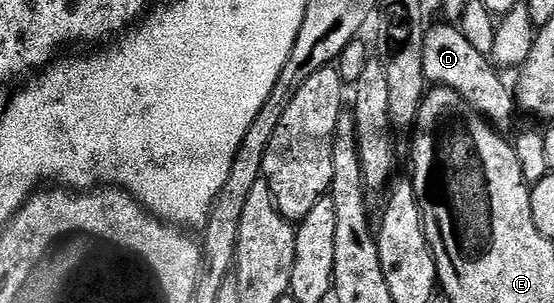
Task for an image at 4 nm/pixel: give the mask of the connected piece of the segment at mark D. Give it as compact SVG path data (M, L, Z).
M443 23L436 24L433 28L431 25L424 33L422 70L425 81L432 86L454 90L474 111L479 112L493 126L510 123L512 115L518 112L513 89L507 88L500 81L499 74L501 73L494 67L493 61L483 56L478 50L474 50L474 46L466 42L466 38L460 33L455 23Z

